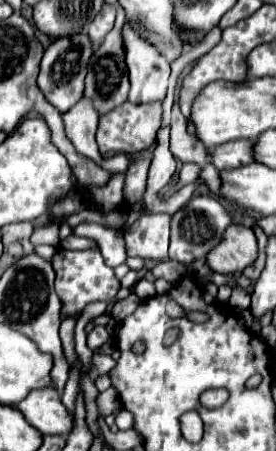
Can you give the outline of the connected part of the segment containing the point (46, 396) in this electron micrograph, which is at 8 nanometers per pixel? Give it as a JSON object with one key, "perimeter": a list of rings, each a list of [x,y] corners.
{"perimeter":[[[31,389],[17,409],[25,415],[27,423],[39,429],[43,435],[65,435],[73,427],[73,417],[61,403],[61,395],[55,389]]]}

